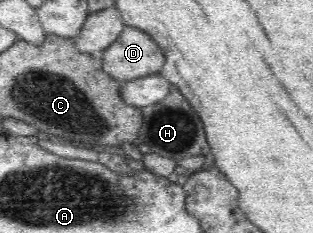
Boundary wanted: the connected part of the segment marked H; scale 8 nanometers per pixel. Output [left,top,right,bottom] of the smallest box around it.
[143,85,211,163]

